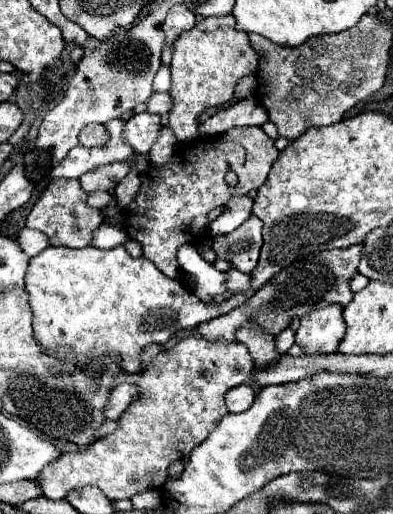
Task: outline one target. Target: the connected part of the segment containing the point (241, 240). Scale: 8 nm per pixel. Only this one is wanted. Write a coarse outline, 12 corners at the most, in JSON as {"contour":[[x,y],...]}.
{"contour":[[249,217],[213,239],[217,257],[243,273],[259,261],[263,223]]}

